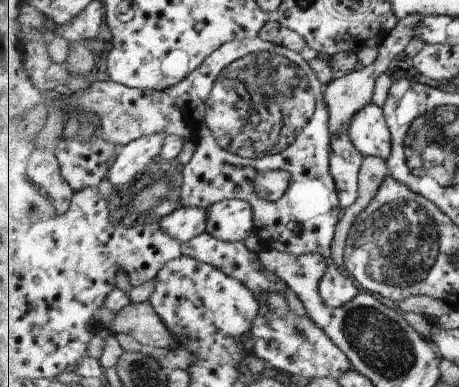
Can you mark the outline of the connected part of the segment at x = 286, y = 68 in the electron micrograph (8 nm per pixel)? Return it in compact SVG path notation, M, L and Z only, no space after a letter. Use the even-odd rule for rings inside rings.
M260 36L228 41L210 55L210 60L206 60L202 68L197 68L192 75L178 83L178 88L170 88L168 94L174 102L176 98L192 100L192 104L188 106L194 106L196 102L198 108L205 106L206 110L206 116L202 116L200 110L196 112L205 123L196 137L198 148L182 171L183 183L177 192L181 206L209 209L223 200L246 199L254 208L253 233L258 238L261 249L278 250L282 254L298 256L308 253L322 254L328 262L328 270L319 285L324 302L330 308L340 308L354 300L362 289L350 276L344 275L340 266L333 261L333 242L337 237L337 227L341 223L344 209L330 171L333 134L330 133L328 104L324 100L325 87L321 85L309 62L302 58L302 54L263 40ZM264 112L268 112L268 118L262 116ZM268 170L286 170L292 174L286 195L277 202L258 196L254 186L254 178Z

